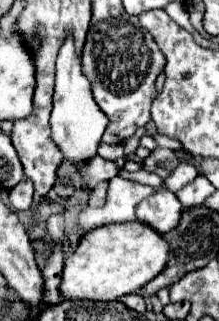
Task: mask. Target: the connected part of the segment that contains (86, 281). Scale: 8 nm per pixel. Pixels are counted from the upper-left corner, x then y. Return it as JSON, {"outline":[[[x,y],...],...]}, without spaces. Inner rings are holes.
{"outline":[[[140,221],[112,223],[88,231],[80,237],[74,251],[64,261],[62,281],[58,285],[62,299],[116,301],[122,295],[138,293],[162,267],[166,267],[168,243],[154,229]]]}

